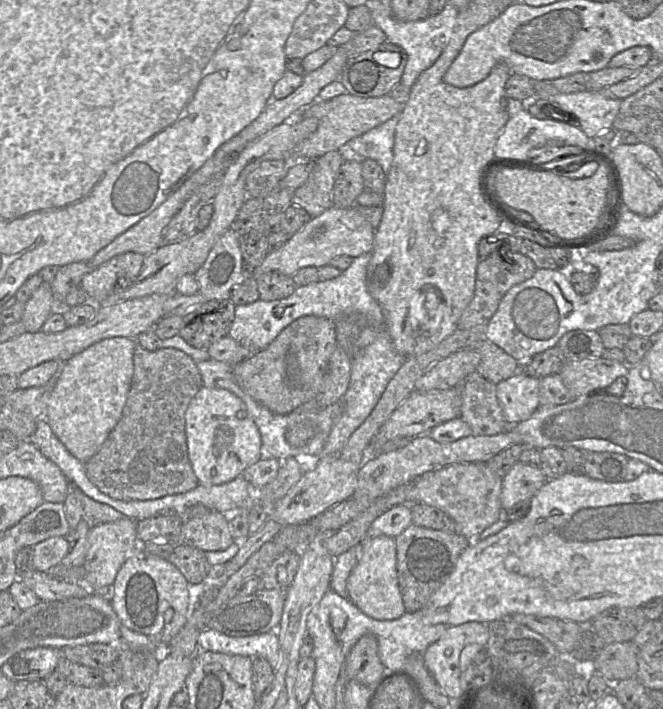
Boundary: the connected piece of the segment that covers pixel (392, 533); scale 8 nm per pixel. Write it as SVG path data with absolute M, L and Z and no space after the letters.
M398 505L384 512L372 522L366 539L382 535L396 538L411 524L411 505Z

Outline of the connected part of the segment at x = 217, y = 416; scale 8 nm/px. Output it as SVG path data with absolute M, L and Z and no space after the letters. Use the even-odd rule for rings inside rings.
M202 385L185 412L185 430L188 457L199 484L230 482L261 458L258 427L242 399L227 389Z

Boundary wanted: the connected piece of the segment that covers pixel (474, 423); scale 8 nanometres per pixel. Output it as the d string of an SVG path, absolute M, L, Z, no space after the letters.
M475 371L457 389L462 399L460 419L470 426L473 435L493 436L509 429L494 383Z

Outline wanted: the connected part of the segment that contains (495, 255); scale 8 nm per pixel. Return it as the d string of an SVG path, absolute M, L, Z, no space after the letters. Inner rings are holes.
M500 248L499 251L494 251L487 258L479 261L474 296L458 321L458 329L466 330L475 326L486 326L497 311L506 292L514 285L533 277L536 270L535 263L529 257L505 248Z

